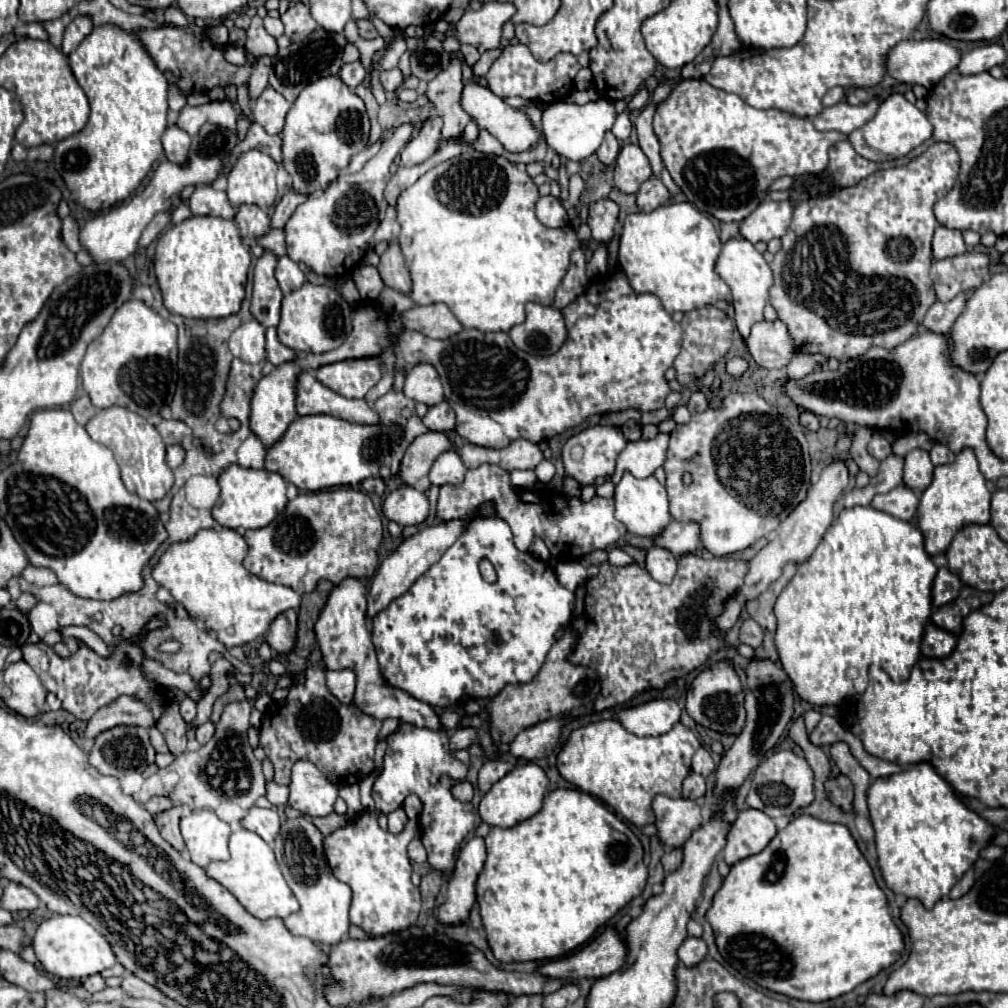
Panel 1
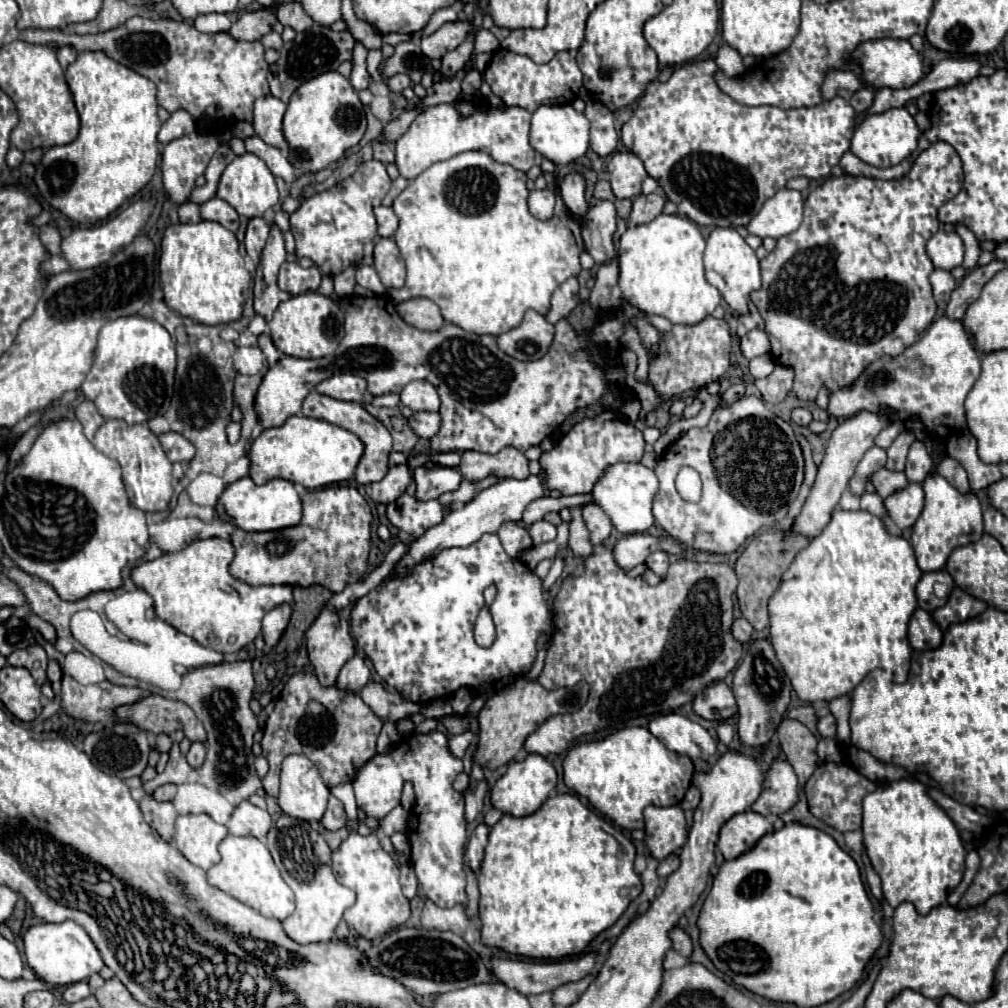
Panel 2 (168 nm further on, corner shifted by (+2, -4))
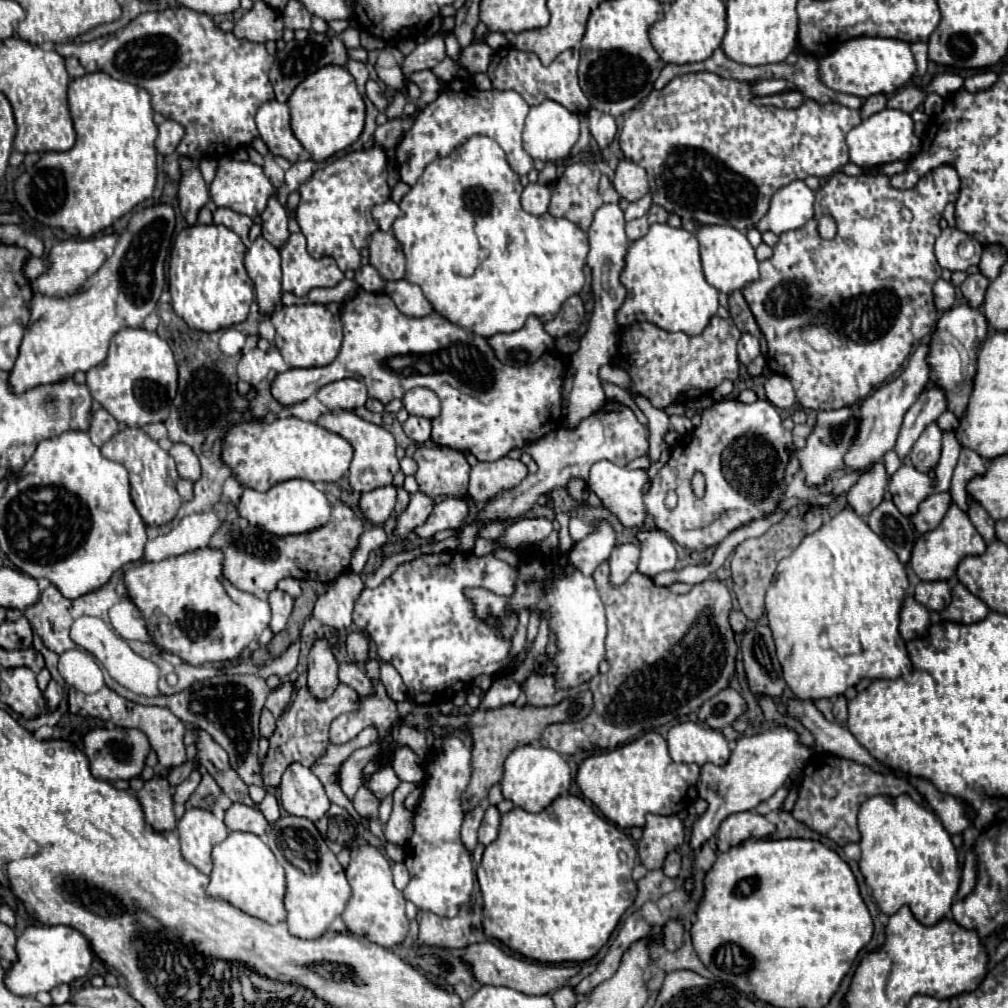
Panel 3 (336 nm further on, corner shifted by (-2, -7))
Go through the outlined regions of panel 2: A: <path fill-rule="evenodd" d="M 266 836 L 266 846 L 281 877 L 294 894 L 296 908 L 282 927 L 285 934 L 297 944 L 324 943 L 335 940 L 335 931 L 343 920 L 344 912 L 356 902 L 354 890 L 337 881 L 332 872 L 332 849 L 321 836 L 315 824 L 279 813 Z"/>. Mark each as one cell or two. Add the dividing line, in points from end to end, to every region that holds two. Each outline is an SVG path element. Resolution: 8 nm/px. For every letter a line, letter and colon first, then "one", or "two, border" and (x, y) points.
A: one

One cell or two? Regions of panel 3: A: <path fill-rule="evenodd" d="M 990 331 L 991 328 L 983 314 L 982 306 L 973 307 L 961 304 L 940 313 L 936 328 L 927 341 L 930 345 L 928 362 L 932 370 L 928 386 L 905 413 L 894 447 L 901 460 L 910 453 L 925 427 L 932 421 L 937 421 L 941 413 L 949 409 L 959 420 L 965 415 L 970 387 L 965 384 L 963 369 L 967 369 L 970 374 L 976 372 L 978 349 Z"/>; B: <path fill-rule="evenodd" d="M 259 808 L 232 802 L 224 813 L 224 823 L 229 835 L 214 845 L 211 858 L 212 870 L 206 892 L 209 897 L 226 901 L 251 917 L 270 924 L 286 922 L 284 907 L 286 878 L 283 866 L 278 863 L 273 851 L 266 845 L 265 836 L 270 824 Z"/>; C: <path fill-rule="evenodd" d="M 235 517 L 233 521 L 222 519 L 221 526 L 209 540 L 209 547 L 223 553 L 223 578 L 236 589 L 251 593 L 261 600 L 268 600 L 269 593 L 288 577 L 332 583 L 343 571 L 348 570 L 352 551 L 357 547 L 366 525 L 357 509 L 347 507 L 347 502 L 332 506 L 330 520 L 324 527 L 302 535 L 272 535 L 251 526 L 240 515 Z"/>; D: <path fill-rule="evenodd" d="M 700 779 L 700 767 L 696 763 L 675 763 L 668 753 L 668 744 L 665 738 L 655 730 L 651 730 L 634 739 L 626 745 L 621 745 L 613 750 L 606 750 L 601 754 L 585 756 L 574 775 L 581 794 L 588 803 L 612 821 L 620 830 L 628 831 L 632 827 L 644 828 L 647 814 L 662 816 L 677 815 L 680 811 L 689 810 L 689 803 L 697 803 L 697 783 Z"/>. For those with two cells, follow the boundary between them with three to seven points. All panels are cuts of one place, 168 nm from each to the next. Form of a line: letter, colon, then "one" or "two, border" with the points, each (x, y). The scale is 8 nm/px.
A: two, border (928, 386), (936, 384), (945, 392), (948, 408)
B: two, border (229, 831), (243, 830), (264, 837)
C: one
D: one

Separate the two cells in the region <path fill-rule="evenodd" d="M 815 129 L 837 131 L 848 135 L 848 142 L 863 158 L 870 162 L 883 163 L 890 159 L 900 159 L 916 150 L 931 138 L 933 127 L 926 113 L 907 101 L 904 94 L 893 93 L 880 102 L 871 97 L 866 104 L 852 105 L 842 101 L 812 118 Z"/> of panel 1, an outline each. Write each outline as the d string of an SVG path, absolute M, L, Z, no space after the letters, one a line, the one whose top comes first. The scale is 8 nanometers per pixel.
M893 93L879 106L875 117L848 134L848 142L863 158L870 162L883 163L890 159L900 159L916 150L931 138L933 127L926 113L907 101L904 94Z
M871 97L866 104L852 105L842 101L824 110L812 118L815 129L820 131L837 131L851 134L869 122L879 109L879 98Z

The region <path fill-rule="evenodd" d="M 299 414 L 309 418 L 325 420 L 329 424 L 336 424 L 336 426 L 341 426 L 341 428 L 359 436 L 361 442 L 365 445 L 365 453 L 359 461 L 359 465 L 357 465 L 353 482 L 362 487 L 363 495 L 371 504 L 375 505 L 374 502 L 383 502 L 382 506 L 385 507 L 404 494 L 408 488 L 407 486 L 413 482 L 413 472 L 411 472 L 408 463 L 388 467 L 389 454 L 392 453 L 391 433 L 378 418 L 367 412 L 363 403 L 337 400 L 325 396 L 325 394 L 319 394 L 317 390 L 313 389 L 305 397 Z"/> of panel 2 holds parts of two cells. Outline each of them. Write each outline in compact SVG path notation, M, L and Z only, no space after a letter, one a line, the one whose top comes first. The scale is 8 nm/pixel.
M311 390L302 404L302 410L300 415L307 416L309 418L318 418L319 420L325 420L329 424L336 424L341 426L349 432L353 432L361 439L363 445L365 445L365 453L363 454L359 465L355 472L353 482L357 486L362 487L372 482L377 482L384 478L388 472L388 458L392 453L392 436L389 430L385 428L385 425L379 421L375 416L371 416L365 409L363 403L348 402L343 400L337 400L325 396L325 394L319 394L317 390Z
M397 464L388 467L387 474L381 480L362 486L362 492L371 504L383 502L382 506L385 507L404 494L413 480L409 464Z

